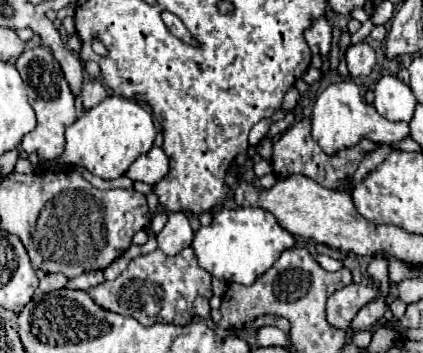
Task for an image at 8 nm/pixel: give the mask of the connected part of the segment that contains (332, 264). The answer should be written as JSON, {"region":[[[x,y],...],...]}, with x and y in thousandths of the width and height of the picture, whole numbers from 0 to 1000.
{"region":[[[742,720],[742,731],[747,731],[752,748],[757,748],[766,765],[775,765],[775,771],[799,771],[804,759],[813,759],[813,748],[809,748],[804,737],[775,731],[775,725],[766,725],[766,720]]]}

